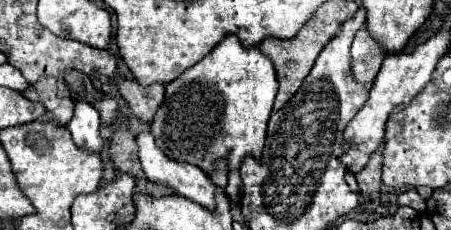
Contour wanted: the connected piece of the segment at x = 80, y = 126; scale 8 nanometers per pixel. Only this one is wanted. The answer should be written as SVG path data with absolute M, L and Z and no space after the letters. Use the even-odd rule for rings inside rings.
M76 102L74 106L74 118L66 124L66 128L72 132L72 138L76 146L100 152L102 148L102 138L100 138L100 114L90 106L88 102Z

